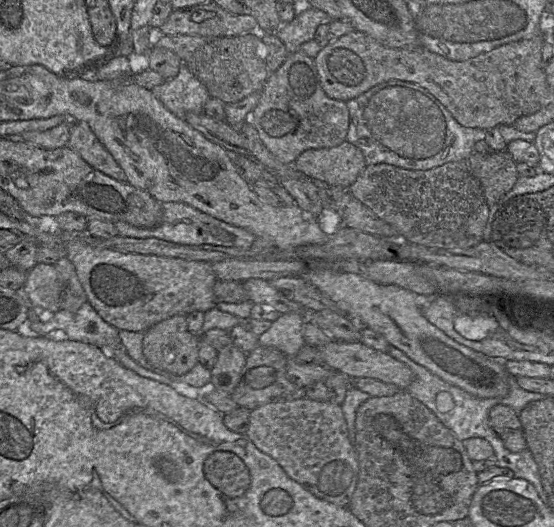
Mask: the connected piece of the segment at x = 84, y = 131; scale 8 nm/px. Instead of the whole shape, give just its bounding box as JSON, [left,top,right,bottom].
[67,122,126,182]

